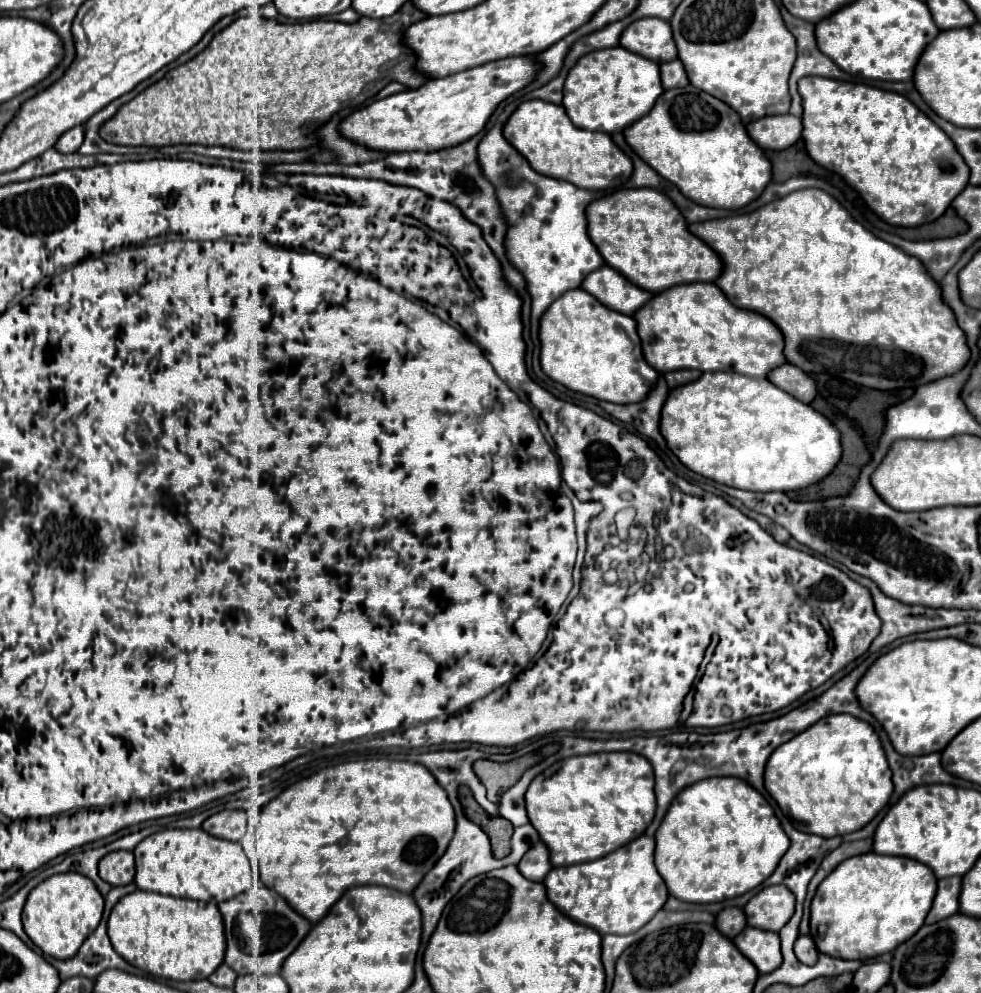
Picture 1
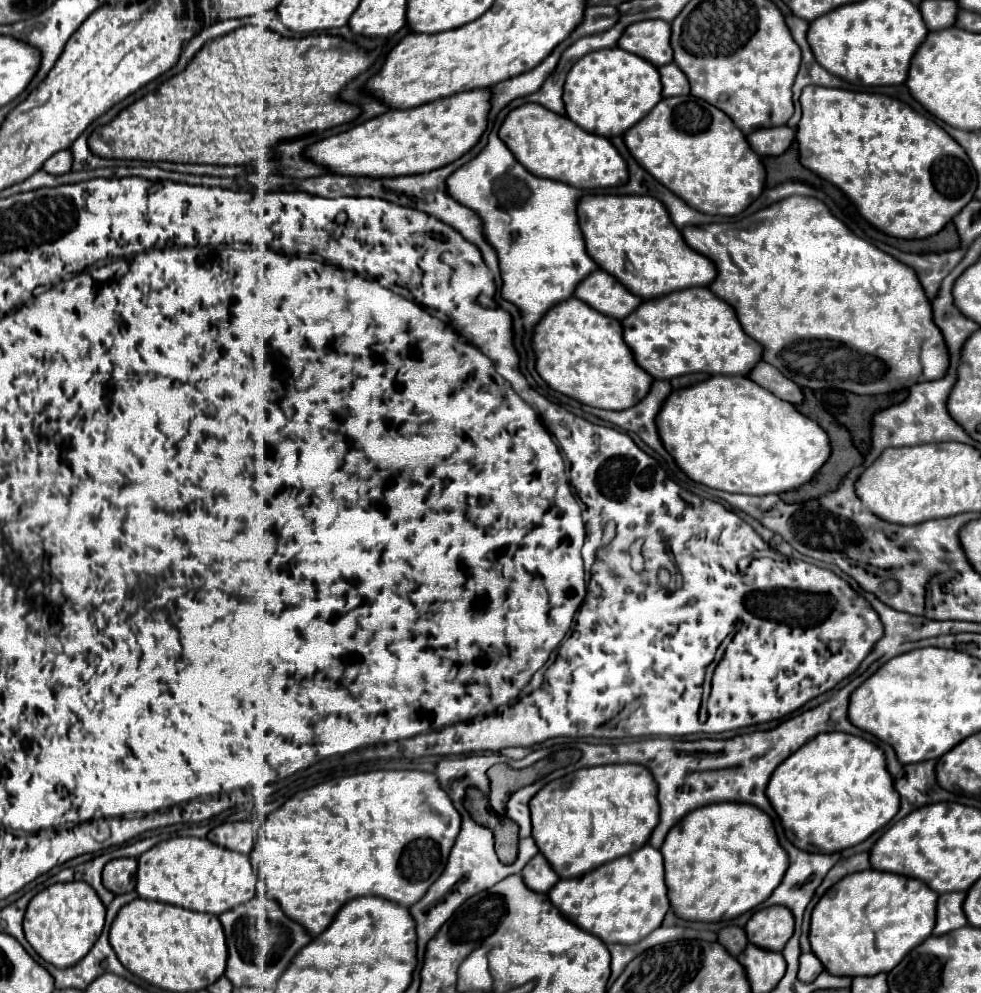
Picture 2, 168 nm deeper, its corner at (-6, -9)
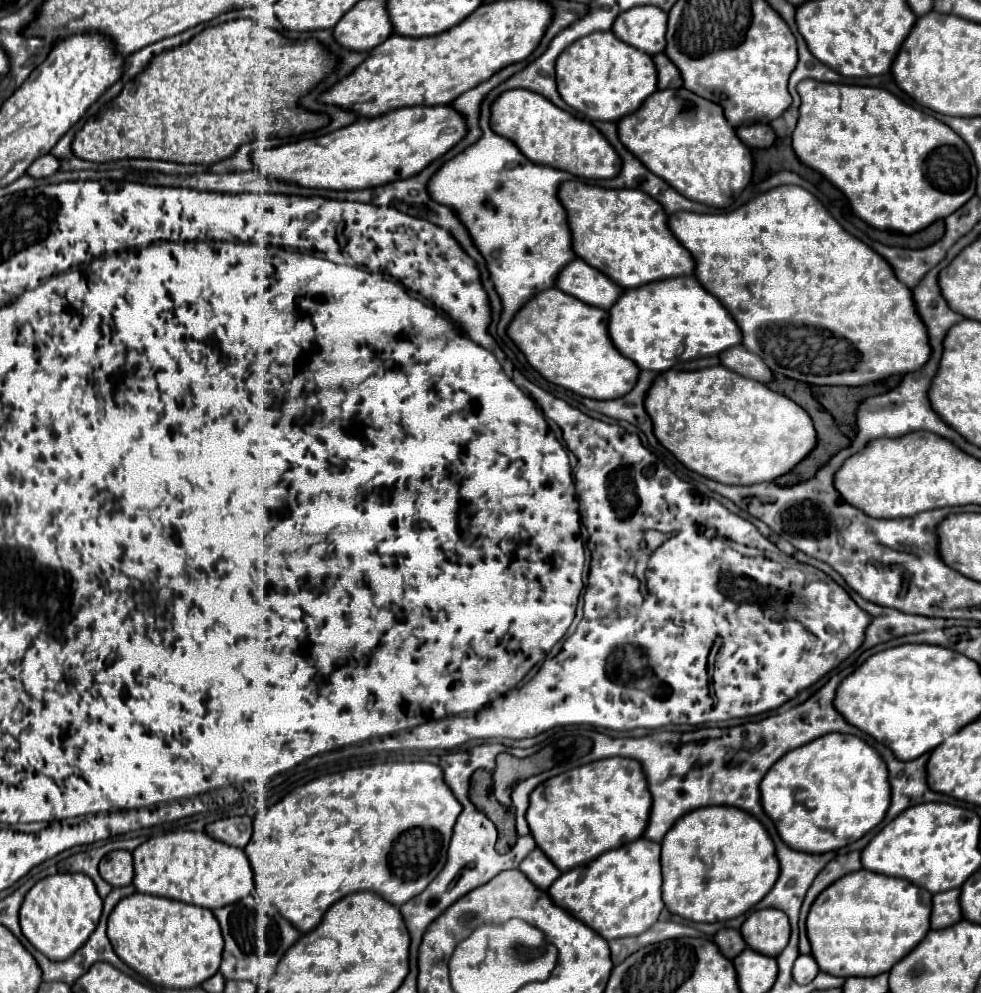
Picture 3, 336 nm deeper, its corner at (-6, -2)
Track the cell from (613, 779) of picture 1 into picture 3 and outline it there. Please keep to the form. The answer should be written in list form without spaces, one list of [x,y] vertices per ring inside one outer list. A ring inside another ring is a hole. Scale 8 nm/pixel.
[[[603,758],[539,784],[529,796],[527,824],[545,856],[567,872],[643,836],[651,804],[653,798],[637,760]]]

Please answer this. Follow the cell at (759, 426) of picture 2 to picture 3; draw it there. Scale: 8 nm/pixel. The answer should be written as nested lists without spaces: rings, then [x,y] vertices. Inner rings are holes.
[[[711,366],[695,372],[661,372],[645,396],[645,412],[653,422],[657,440],[689,470],[721,484],[757,484],[787,474],[801,462],[817,442],[809,414],[787,396],[769,390],[765,384],[735,374],[725,366]]]

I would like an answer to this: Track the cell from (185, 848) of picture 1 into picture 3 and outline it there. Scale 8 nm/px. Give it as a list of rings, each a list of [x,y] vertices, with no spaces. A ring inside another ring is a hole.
[[[176,830],[155,836],[133,850],[137,892],[173,898],[201,908],[221,908],[249,896],[255,888],[251,864],[241,848],[209,838],[205,832]]]

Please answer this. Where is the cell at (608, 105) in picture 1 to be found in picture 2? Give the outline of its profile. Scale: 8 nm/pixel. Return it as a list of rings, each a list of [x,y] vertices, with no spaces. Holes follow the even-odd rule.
[[[619,47],[593,51],[581,57],[571,67],[563,93],[567,117],[581,129],[607,139],[625,135],[625,131],[647,117],[661,99],[663,95],[657,67]]]

